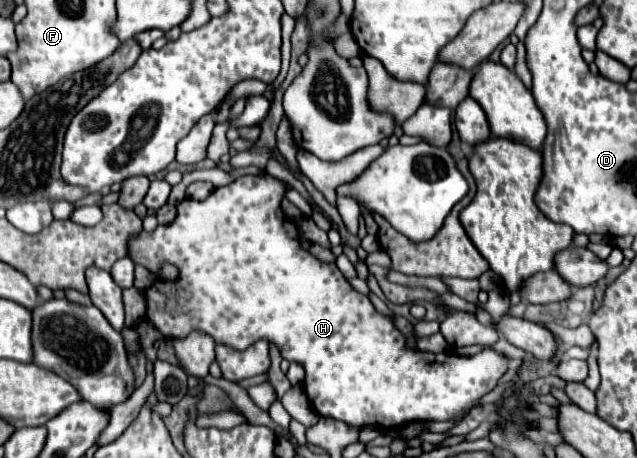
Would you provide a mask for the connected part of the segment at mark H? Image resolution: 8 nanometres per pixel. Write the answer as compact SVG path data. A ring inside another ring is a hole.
M265 170L259 176L241 176L235 182L215 188L211 192L211 196L207 196L205 200L197 202L197 200L181 200L177 204L177 216L173 218L171 224L167 226L157 226L153 232L145 232L141 230L139 234L131 236L127 242L127 256L139 264L145 266L149 272L155 274L155 282L145 290L145 300L147 300L147 322L151 322L165 338L173 338L179 340L183 336L189 336L191 332L203 332L207 336L213 336L215 344L225 344L231 346L235 350L245 350L247 346L255 344L257 340L269 340L271 344L275 344L281 352L281 356L289 362L297 362L305 368L305 394L309 398L309 402L313 404L313 408L325 416L325 418L335 418L341 420L349 426L381 426L381 428L395 428L401 426L405 422L433 422L433 420L449 420L457 414L463 414L465 410L469 410L481 396L485 396L487 392L491 392L497 384L497 380L507 372L509 368L509 358L497 350L483 350L477 352L473 356L459 356L455 352L439 352L439 354L431 354L431 352L421 352L421 350L409 350L405 346L405 336L393 326L393 318L387 318L383 314L379 314L371 300L363 294L359 294L357 290L353 290L353 286L343 278L343 274L339 272L339 268L335 266L335 262L327 264L317 260L315 256L311 256L307 250L301 248L301 234L297 228L297 222L287 218L281 210L281 200L287 192L285 182L269 176ZM169 262L179 270L177 280L165 280L161 276L161 266Z

